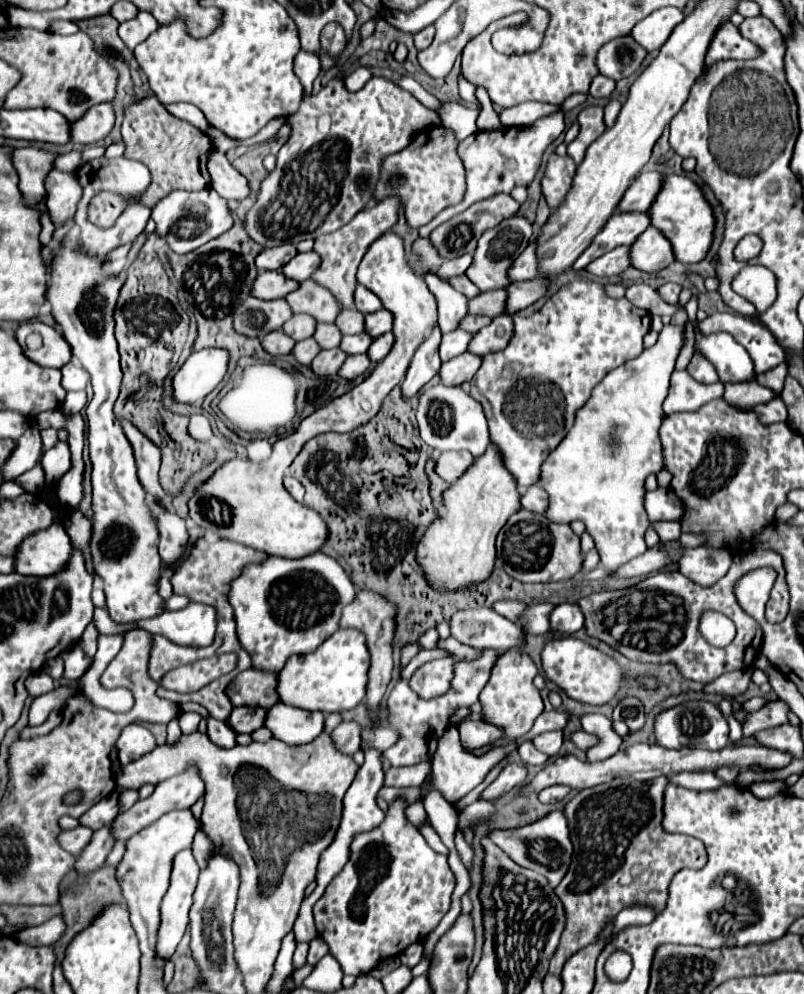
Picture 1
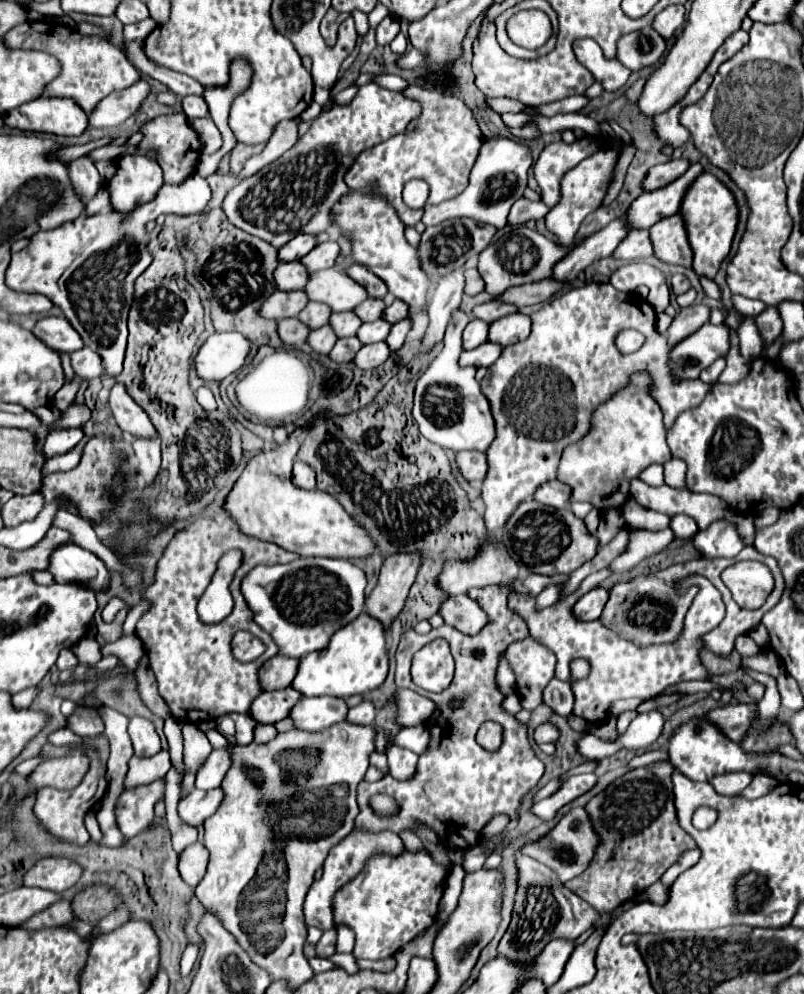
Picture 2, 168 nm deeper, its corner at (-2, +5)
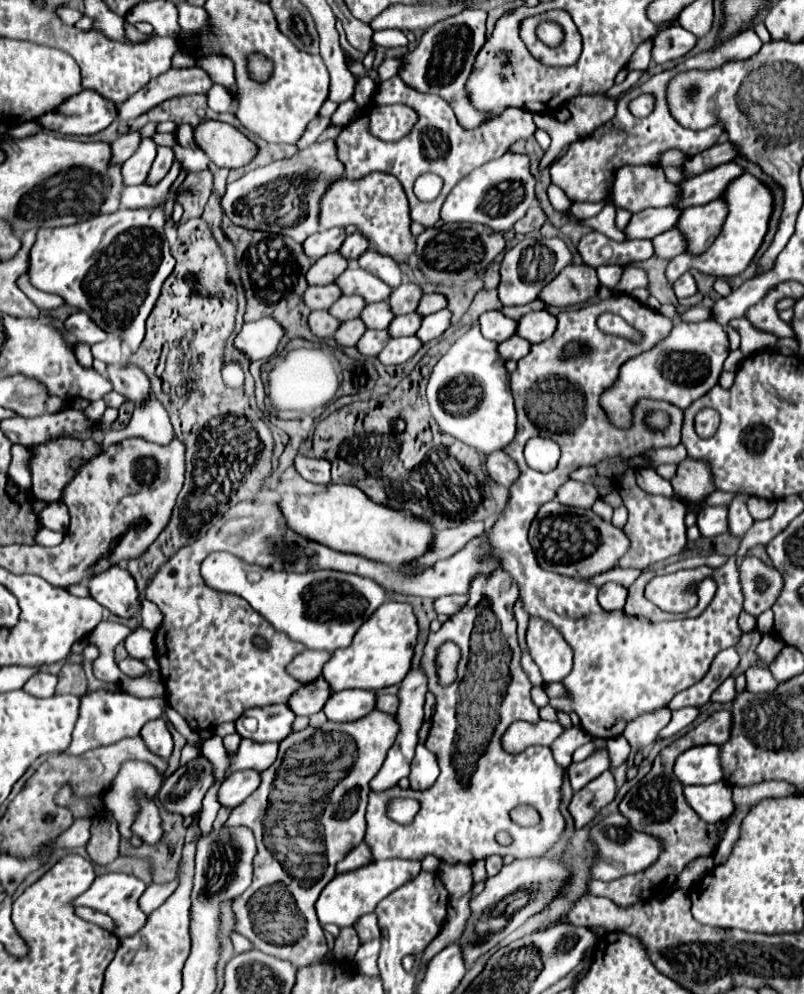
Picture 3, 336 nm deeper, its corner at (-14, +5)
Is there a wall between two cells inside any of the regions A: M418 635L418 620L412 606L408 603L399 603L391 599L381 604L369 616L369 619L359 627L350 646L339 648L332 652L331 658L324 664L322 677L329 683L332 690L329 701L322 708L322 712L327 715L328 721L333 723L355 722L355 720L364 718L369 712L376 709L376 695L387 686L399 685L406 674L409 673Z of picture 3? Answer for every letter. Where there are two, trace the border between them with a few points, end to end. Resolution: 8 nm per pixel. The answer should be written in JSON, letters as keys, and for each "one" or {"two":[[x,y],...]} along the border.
{"A":{"two":[[332,692],[347,688],[359,688],[374,690],[377,693]]}}

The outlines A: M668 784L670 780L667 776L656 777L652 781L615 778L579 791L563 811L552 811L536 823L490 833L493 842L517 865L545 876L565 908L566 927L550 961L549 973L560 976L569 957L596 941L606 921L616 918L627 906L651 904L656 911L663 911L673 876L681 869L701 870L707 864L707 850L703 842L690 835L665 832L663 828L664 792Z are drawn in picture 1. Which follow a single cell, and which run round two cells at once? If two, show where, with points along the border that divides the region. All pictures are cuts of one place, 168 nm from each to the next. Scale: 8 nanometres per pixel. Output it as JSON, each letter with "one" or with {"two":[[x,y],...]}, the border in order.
{"A":{"two":[[564,810],[573,851],[567,872],[554,888]]}}

